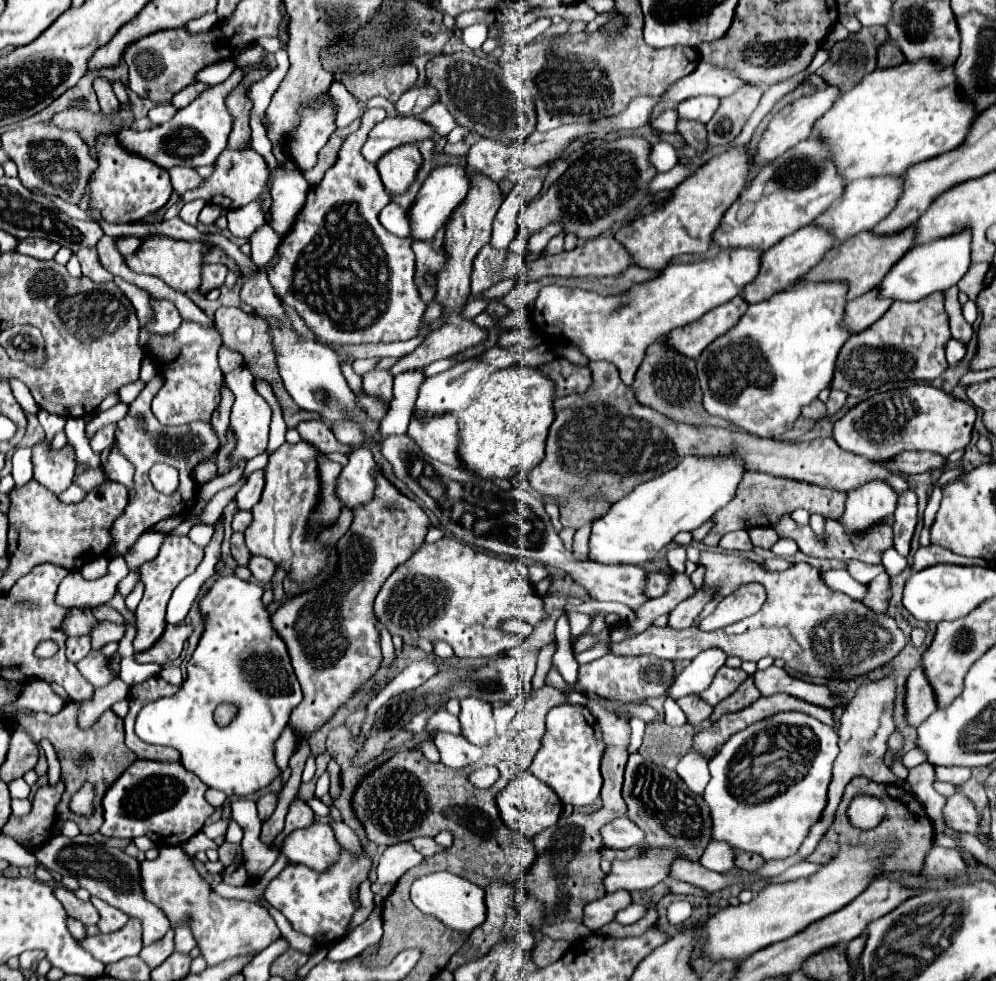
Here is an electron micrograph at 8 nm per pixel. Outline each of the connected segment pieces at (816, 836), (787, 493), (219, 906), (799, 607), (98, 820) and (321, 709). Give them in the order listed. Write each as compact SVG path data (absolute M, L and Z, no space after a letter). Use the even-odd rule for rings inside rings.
M884 677L880 681L864 681L858 687L858 693L854 695L854 699L848 703L846 711L842 713L840 719L840 729L838 729L838 747L840 747L840 755L834 761L834 769L832 769L832 783L828 787L828 803L822 811L820 821L810 829L808 837L804 839L804 843L800 845L800 849L786 857L786 859L776 859L776 861L764 861L764 865L760 865L758 869L754 869L750 875L758 875L758 877L776 877L780 873L784 873L788 867L804 861L814 847L818 845L820 837L826 833L826 829L832 825L834 821L834 813L836 807L840 803L840 797L844 793L844 787L858 775L864 775L872 781L878 783L896 783L896 777L892 777L888 765L884 765L884 755L888 751L886 747L886 739L890 737L890 733L894 731L894 699L896 699L896 679L894 677Z
M748 471L740 481L734 499L724 507L724 511L718 511L714 515L714 521L716 521L714 531L708 533L702 543L708 547L714 547L718 545L720 537L730 531L752 529L760 525L776 525L776 517L780 517L780 513L792 513L794 509L806 509L808 513L820 513L826 519L834 519L834 517L840 517L840 513L844 511L844 501L846 501L846 493L840 493L840 491L822 489L818 485L810 485L804 481L774 477L762 471Z
M162 847L154 861L140 863L140 873L148 901L168 913L172 927L176 921L190 919L192 933L208 965L216 965L240 953L264 951L280 937L280 930L264 907L248 901L218 897L212 887L198 875L192 857L186 855L182 847Z
M702 551L700 561L706 569L704 585L716 591L716 597L704 607L700 617L710 615L720 599L728 597L740 585L758 581L764 585L768 599L758 613L738 623L732 623L716 631L700 631L698 627L672 629L672 627L650 627L644 633L612 643L614 655L656 655L660 659L678 661L696 657L704 649L720 647L728 657L736 655L742 661L758 661L762 657L784 659L784 663L810 677L832 677L832 679L850 679L854 675L864 675L892 657L896 657L906 645L904 633L896 627L896 621L886 613L872 613L864 609L860 601L850 599L844 593L828 589L820 581L820 573L808 563L794 563L782 573L770 573L758 567L752 561L744 561L734 555Z
M70 701L64 705L64 709L56 715L48 715L48 713L34 713L34 715L20 715L16 717L16 727L28 729L28 733L32 733L32 739L42 739L48 737L50 743L56 749L58 761L62 765L62 779L66 781L66 791L60 799L60 803L56 805L56 813L60 819L70 819L74 821L82 833L90 835L90 833L98 833L104 817L102 817L102 797L106 795L106 791L112 787L112 783L138 759L134 751L130 751L124 745L124 723L120 717L116 717L110 709L94 723L94 727L90 729L81 729L78 725L78 707L79 703ZM78 753L90 753L90 761L84 767L76 765ZM84 781L92 781L96 785L96 817L72 817L72 813L68 813L68 797L72 797L72 793L76 789L80 789L80 783Z
M378 465L374 469L374 477L376 477L376 489L372 501L358 505L354 509L354 521L350 529L338 541L338 553L340 553L338 573L332 575L322 587L286 599L272 615L272 629L286 643L290 663L304 691L304 701L290 715L292 729L304 733L304 739L308 739L316 729L320 729L334 715L334 711L352 697L356 687L366 683L376 673L382 661L382 653L380 653L380 633L374 625L374 611L372 611L374 599L380 587L384 585L384 581L394 573L394 569L404 561L408 561L410 555L422 547L424 537L430 529L430 519L422 511L422 507L416 501L404 497L382 475L382 469Z

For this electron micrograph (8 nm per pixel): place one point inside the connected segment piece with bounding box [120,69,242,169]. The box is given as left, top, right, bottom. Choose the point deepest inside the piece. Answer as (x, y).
(199, 133)

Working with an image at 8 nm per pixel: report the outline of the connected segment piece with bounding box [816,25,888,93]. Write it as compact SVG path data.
M862 27L858 33L850 33L844 41L836 43L830 57L816 73L826 79L828 85L836 85L842 93L850 91L862 81L862 77L876 69L876 49L886 41L884 27Z

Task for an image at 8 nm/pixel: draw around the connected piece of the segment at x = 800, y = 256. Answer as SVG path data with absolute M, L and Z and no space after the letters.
M806 225L800 231L796 231L794 235L784 237L772 249L764 251L764 265L762 265L756 281L752 285L748 285L748 289L744 289L742 297L748 303L756 303L756 301L764 301L764 299L772 297L772 293L788 289L794 281L804 277L808 273L808 269L812 269L832 245L834 245L834 235L820 225Z

